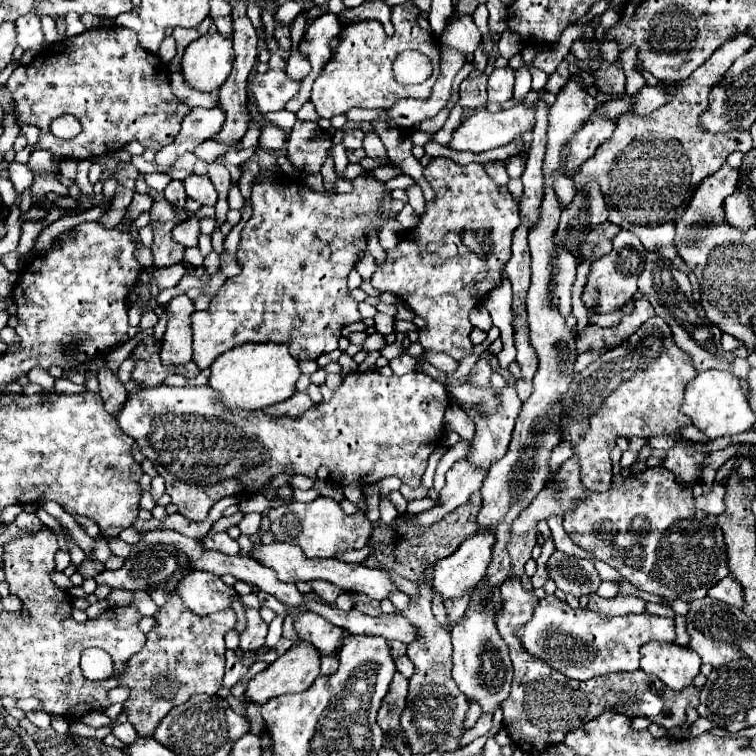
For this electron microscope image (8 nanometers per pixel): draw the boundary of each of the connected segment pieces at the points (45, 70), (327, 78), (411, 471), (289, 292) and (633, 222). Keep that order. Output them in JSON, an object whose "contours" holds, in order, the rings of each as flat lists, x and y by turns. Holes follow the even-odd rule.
{"contours":[[[102,26,100,28,86,30,86,33,82,33,80,37,72,37,72,43,70,43,70,39,66,39,66,41,58,41,58,43,46,45,46,47,34,57,34,61,32,61,30,65,18,65,18,67,14,69,12,77,10,77,8,83,6,83,6,89,8,89,8,91,12,93,12,97,14,97,14,117,16,117,18,125,36,125,36,127,40,129,40,149,48,149,50,153,54,153,54,155,58,155,58,157,66,157,66,159,94,159,94,157,100,157,100,155,110,155,110,151,118,151,118,149,122,149,124,145,128,145,130,141,140,141,144,147,152,147,152,149,156,149,156,151,160,151,162,147,166,147,166,145,170,145,170,143,174,141,176,133,180,131,182,119,190,113,190,107,184,105,184,103,180,103,180,101,174,97,174,93,172,93,172,89,170,89,170,77,168,77,168,75,170,75,170,69,168,69,168,65,166,65,160,57,156,57,156,55,140,49,138,39,136,39,136,32,118,26],[60,115,74,115,74,117,82,123,82,133,76,135,76,137,70,139,70,141,54,137,54,135,50,133,50,123,52,123,56,117,60,117]],[[402,3,392,7,392,25,394,33,386,35,380,21,358,21,344,25,340,31,340,43,332,51,332,59,324,65,320,75,314,81,314,91,310,97,310,103,314,103,318,117,332,119,334,115,346,113,352,107,364,107,364,109,392,109,396,101,400,99,428,99,430,89,438,77,440,67,440,45,438,39,424,31,418,21,418,7,414,3],[406,49,416,49,422,53,428,53,428,59,432,61,432,77,420,85,400,85,396,83,392,75,392,63,398,57,398,53]],[[370,371,370,373,350,373,344,377,342,385,334,389,332,393,332,399,330,401,322,401,322,403,316,403,316,407,310,407,306,413,302,413,300,417,270,417,262,411,242,411,242,409,236,409,236,411,228,411,224,409,218,401,214,403,218,395,208,389,208,387,168,387,168,385,158,385,154,389,146,389,146,387,140,387,140,389,134,389,132,393,128,393,124,405,120,407,120,411,116,413,116,421,122,429,122,433,134,437,134,441,138,443,140,451,144,453,146,459,152,461,152,465,158,469,158,475,164,477,166,481,166,493,170,495,172,503,178,507,178,513,188,517,188,519,194,519,194,521,202,521,206,519,208,515,208,509,222,497,232,497,232,495,252,495,256,493,266,481,270,481,276,473,282,473,282,471,290,471,292,467,292,473,302,473,302,475,308,475,308,477,316,477,316,471,320,465,328,465,330,467,330,475,334,481,338,481,340,485,370,485,370,483,376,483,376,481,382,481,384,477,398,477,402,483,410,485,410,487,420,487,420,479,426,471,426,465,428,465,428,457,430,453,434,451,440,435,442,435,442,429,444,429,444,411,446,407,450,405,450,399,448,399,448,391,444,391,444,387,434,381,430,375,424,375,420,371,412,371,412,373,406,373,402,377,396,377,396,375,380,375,378,371]],[[262,165,252,181,252,217,242,229,242,241,238,249,240,273,228,279,220,293,208,303,208,309,192,313,192,339,194,339,194,363,198,369,208,369,212,361,244,343,290,343,292,357,298,361,316,359,322,353,338,349,338,339,342,337,342,327,348,323,362,321,358,303,350,297,346,287,346,277,350,267,360,259,360,251,366,249,368,223,376,217,380,219,382,207,380,199,390,195,384,183,376,181,370,173,354,179,354,191,334,193,330,197,310,191,298,179,286,177,260,177,262,171,274,165]],[[738,35,736,39,726,41,688,79,670,85,670,99,666,105,648,115,620,115,612,137,602,143,572,177,578,191,582,185,596,181,608,205,608,219,622,229,636,233,646,249,660,249,660,257,668,257,672,261,678,255,674,247,676,219,688,209,688,201,692,201,696,185,700,185,704,177,716,173,730,153,748,153,752,149,750,131,712,135,700,125,700,115,708,109,712,87,720,83,734,59,752,45,754,37,748,35]]]}

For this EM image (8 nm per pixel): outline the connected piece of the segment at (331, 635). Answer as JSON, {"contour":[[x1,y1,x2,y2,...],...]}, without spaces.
{"contour":[[300,611,294,617,294,629,300,639,312,641,320,653,334,653,338,649,338,639,342,637,342,629,320,617,318,613]]}

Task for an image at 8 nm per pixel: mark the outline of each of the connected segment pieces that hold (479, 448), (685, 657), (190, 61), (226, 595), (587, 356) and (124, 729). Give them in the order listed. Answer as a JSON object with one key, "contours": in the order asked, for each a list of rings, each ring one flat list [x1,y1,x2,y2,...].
{"contours":[[[514,377,508,379,508,389,500,391,500,401,502,407,498,409,496,415,484,417,476,415,474,423,476,426,476,435,472,439,472,445,466,453,466,461,476,465,476,467,490,467,494,461,504,457,510,439,512,439,512,429,514,421,520,413,522,401,518,399,514,391]],[[650,641,640,649,640,653,640,669,656,675,666,687,674,691,692,685,692,679,700,673,702,661,698,653,676,643]],[[206,33,186,47,182,75,190,87,198,91,214,91,228,77,232,61,232,39,220,33]],[[190,571,178,583,176,589,184,607,196,615,214,613,230,607,236,591,228,587,220,577,206,571]],[[602,350,599,352,586,352,583,354,580,354,577,357,574,372,579,373,580,371,584,370,590,363,594,362,597,357,601,357,604,353,606,353,608,350]],[[126,721,126,723,110,723,110,729,112,729,112,735,116,735,118,739,122,739,122,743,132,743,138,735,136,735,136,731,134,731,134,727]]]}

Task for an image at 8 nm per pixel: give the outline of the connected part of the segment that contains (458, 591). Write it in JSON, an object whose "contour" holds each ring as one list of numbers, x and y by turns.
{"contour":[[476,531,460,545,460,549,456,549,456,553,436,563,432,581,434,593,446,601,452,597,462,597,466,591,474,589,490,563,492,545,494,537,490,531]]}

